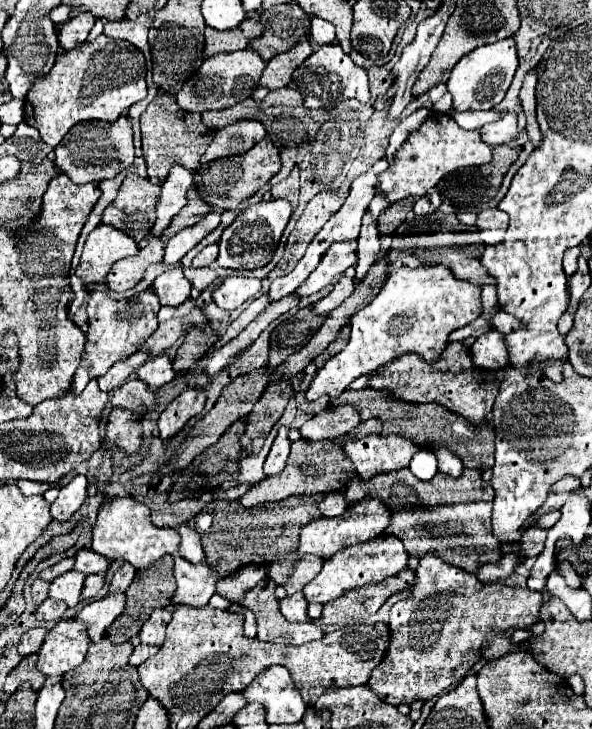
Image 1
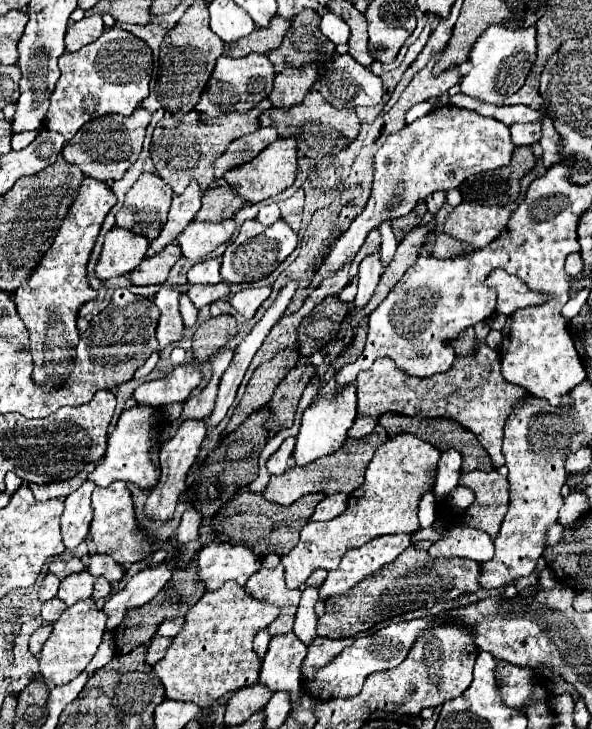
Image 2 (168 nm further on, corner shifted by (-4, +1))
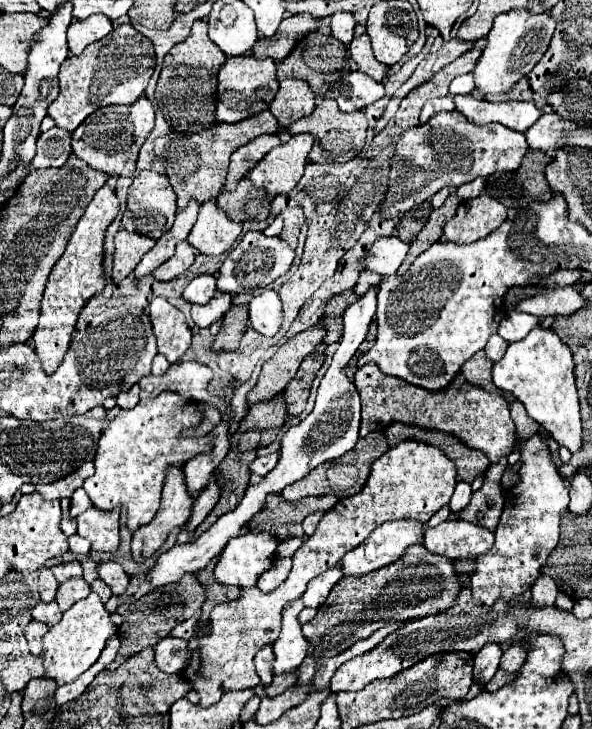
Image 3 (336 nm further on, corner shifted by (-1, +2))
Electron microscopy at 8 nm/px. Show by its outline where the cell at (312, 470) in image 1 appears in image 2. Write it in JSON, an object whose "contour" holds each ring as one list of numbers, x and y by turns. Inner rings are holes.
{"contour":[[377,426,377,428,373,430,373,434,361,438,361,440,349,438,349,440,343,444,343,448,337,450,335,454,331,454,331,456,323,456,323,458,311,462,311,464,305,466,305,468,295,466,295,468,289,468,287,472,283,472,281,476,271,476,269,486,267,486,267,490,263,492,263,496,265,496,267,500,277,502,277,504,289,506,291,502,295,502,295,500,299,500,301,496,311,494,311,492,323,492,323,494,327,494,327,496,329,496,329,494,337,494,337,492,341,492,341,494,351,494,353,490,357,490,357,488,363,484,363,474,365,474,365,470,367,470,367,464,371,462,371,458,373,458,373,454,375,454,375,450,379,448,379,444,383,444,387,438,389,438,389,436,387,436,387,432,385,432,383,426]]}

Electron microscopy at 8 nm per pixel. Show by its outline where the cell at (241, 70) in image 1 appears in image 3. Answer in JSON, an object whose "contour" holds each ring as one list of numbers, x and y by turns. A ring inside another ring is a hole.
{"contour":[[228,57,218,73,218,91,216,91,216,119,224,123,238,123,246,117,252,117,272,103,278,91,276,67,272,59,256,59,256,57]]}

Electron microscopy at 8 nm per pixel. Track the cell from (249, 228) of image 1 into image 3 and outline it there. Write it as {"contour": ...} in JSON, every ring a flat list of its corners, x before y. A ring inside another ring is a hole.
{"contour":[[248,231,242,241,228,253,226,261,218,271,218,291,228,293,250,293,256,287,266,287,284,275,294,261,294,249,280,237,266,237,260,231]]}

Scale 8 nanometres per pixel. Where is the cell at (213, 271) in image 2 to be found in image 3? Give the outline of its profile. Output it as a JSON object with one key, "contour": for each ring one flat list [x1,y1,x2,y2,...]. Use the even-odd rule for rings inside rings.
{"contour":[[198,275,194,277,186,289,184,289,184,299,190,301,190,303,208,303,208,299,212,299,212,295,216,295,216,277,214,275]]}

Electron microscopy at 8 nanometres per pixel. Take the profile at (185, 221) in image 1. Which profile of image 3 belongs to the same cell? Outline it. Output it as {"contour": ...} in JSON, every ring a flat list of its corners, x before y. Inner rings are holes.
{"contour":[[242,179,234,191,222,191,216,203,232,221,260,221,268,217,270,199,266,191,252,187,250,179]]}

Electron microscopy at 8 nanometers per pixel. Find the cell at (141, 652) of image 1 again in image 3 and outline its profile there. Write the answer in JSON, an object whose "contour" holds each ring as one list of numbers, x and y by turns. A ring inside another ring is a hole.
{"contour":[[164,637,162,641,156,643,154,647,156,655,156,667,162,669,164,673,176,675,186,667,188,653,186,653,186,641,184,639,174,639,174,637]]}

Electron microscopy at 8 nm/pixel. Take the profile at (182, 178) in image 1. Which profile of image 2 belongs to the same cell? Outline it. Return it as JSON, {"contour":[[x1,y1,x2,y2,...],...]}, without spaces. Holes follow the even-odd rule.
{"contour":[[191,182,181,196,173,198,173,204,169,210,169,220,167,220,165,228,161,230,159,238,151,242,147,256,155,256,155,254,159,254,159,250,163,250,167,244,171,244,185,230,185,226,195,218,199,208,201,208,199,184]]}

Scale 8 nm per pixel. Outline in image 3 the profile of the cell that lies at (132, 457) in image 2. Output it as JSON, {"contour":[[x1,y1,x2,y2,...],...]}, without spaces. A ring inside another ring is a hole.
{"contour":[[170,391,152,399,140,399,140,403,132,409,120,409,98,441,94,457,96,473,84,481,84,489,92,503,104,511,126,505,130,531,150,523,160,507,166,467,184,465,194,455,210,449,204,437,200,441,180,437,184,427,192,427,196,423,200,423,196,403]]}

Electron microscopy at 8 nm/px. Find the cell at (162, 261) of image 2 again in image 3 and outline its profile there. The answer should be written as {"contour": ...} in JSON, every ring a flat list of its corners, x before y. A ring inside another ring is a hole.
{"contour":[[182,241,176,245,176,253,166,263,162,263,158,269,154,269,152,277,156,281,170,281,170,279,182,275,192,265,194,257,196,257,196,251,192,251,192,245]]}

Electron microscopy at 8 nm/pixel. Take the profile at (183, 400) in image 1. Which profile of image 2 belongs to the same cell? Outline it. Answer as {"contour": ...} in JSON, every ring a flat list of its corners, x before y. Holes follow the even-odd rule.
{"contour":[[187,420,179,426,177,430,177,436,169,442,165,442,161,446,161,454,159,454,159,460,161,460,161,480,159,480,159,486,151,492,151,496,147,498,145,502,145,516,151,518,151,520,159,520,159,522,169,522,173,518,173,512,175,512,175,506,183,500,183,492,187,490,187,484,185,484,185,478,187,478,187,472,189,468,193,466,197,454,199,454,199,446,205,438,205,422,203,420]]}

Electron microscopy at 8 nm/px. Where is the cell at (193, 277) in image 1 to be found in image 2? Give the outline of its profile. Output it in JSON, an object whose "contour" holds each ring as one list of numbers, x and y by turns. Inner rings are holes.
{"contour":[[221,282,221,284,215,284,215,286,209,286,209,284,195,284,195,286,191,286,191,290,189,290,189,298,191,298,191,302,195,304,195,308,199,310,199,308,203,308,203,306,209,306,209,304,213,304,213,302,217,302,219,298,225,298,229,294,229,286,225,284,225,282]]}

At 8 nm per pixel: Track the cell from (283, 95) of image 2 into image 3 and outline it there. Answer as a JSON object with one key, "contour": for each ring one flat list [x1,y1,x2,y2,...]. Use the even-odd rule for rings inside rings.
{"contour":[[284,79,280,81,280,89,270,103,272,115,278,119,280,127,288,127,304,115,310,115,316,107,316,95,308,87,308,83,300,79]]}

